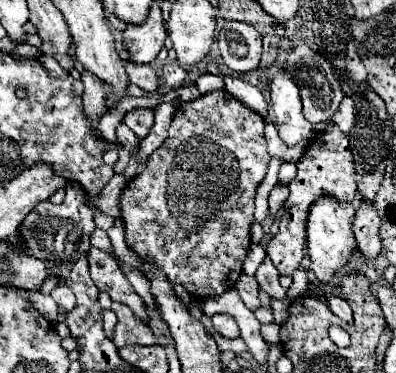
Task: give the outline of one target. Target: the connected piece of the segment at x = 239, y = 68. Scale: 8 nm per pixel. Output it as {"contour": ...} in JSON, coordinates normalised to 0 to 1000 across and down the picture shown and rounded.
{"contour":[[[576,54],[551,86],[561,161],[591,193],[631,193],[652,182],[662,155],[662,102],[641,70]]]}

